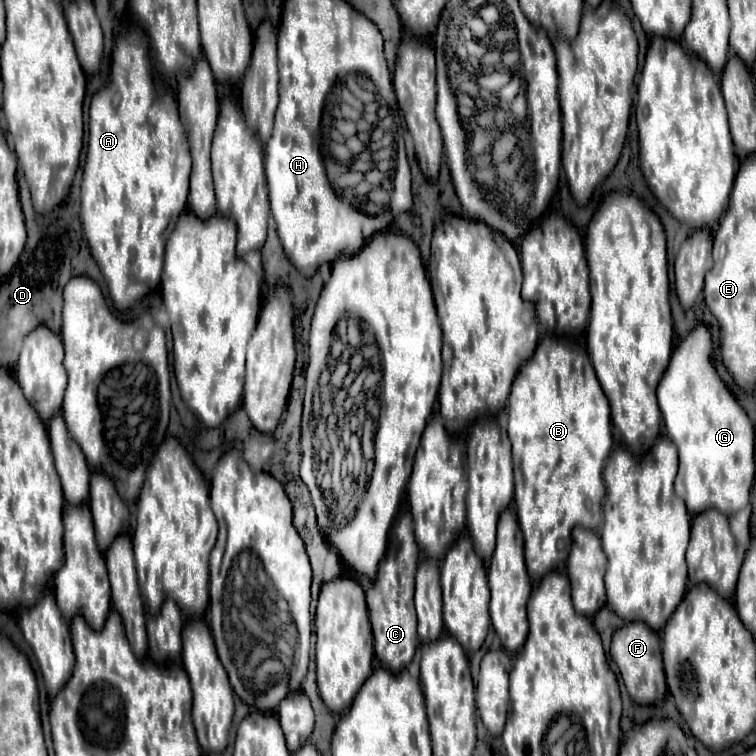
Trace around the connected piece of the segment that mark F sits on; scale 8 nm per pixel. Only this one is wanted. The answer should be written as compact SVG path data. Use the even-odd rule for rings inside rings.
M632 622L630 626L616 628L612 634L610 644L610 656L618 664L622 680L626 684L626 690L630 698L638 704L654 704L664 698L666 694L666 676L662 668L662 648L660 648L660 636L656 630L648 628L646 624Z

